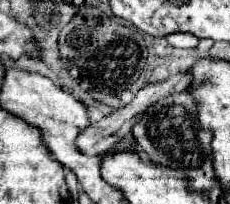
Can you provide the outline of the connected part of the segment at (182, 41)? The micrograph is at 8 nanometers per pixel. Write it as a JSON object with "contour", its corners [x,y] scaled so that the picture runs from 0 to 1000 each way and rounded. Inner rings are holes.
{"contour":[[[765,157],[765,167],[730,167],[722,196],[765,225],[765,235],[852,235],[861,225],[861,186],[809,157]]]}

